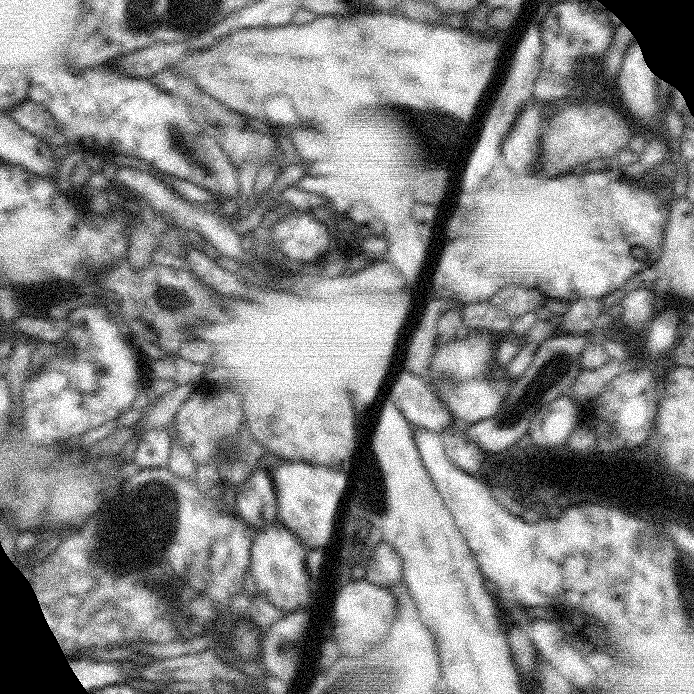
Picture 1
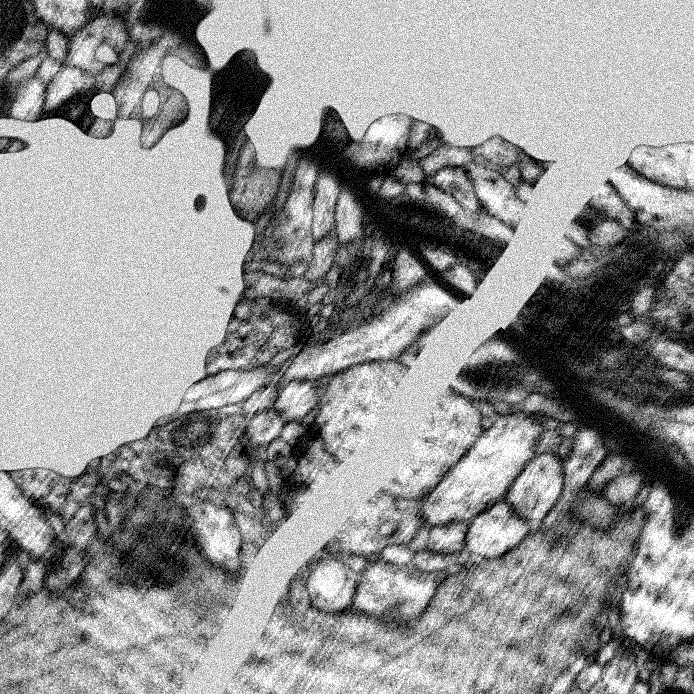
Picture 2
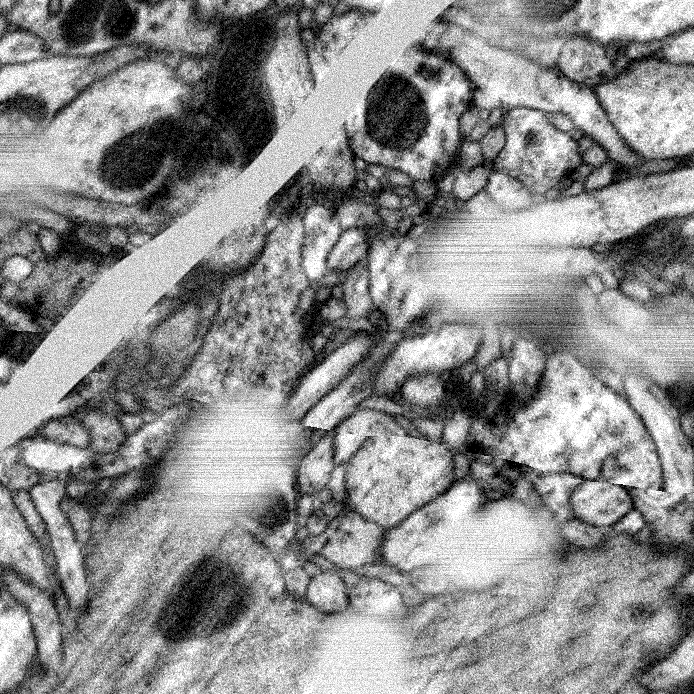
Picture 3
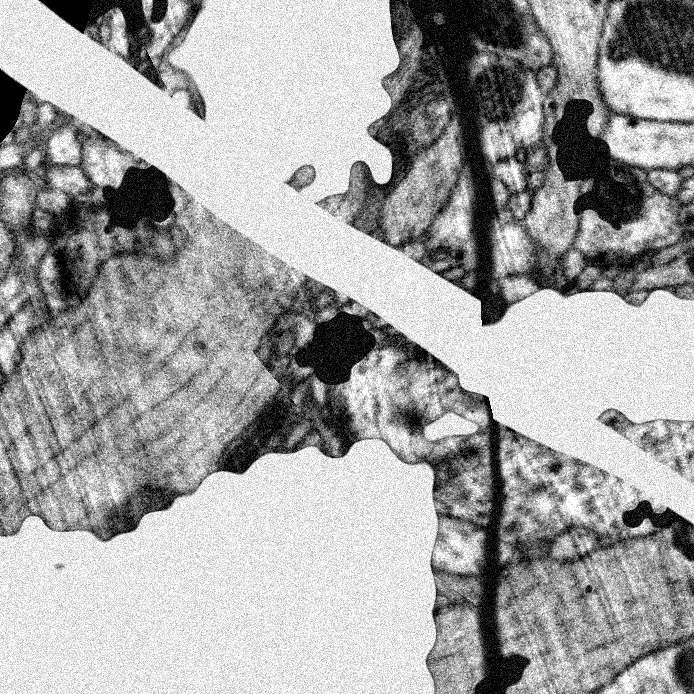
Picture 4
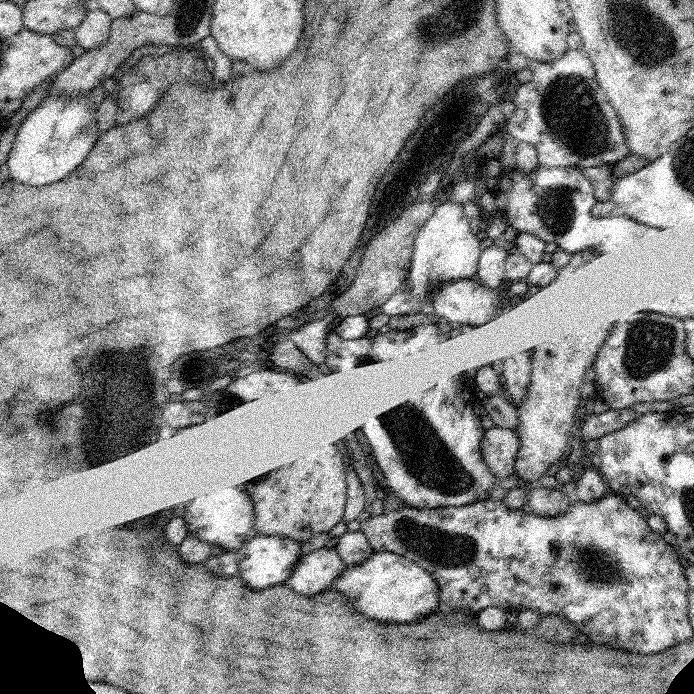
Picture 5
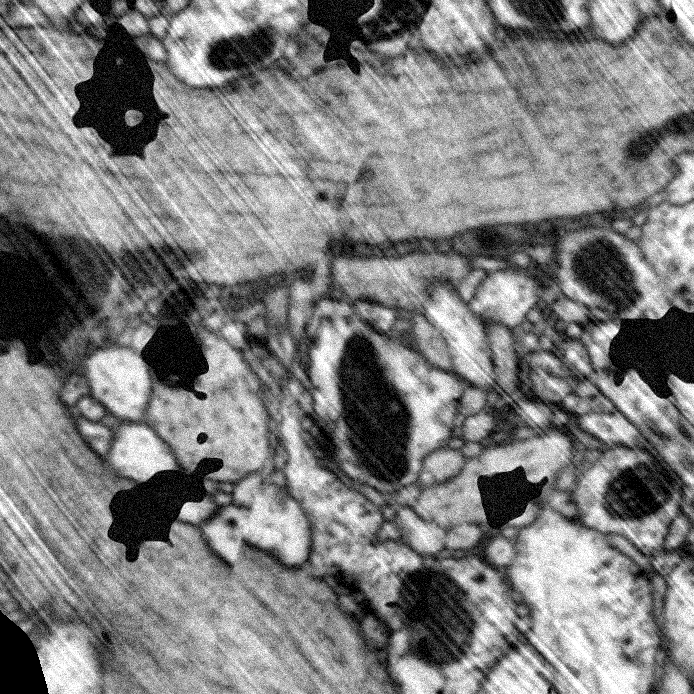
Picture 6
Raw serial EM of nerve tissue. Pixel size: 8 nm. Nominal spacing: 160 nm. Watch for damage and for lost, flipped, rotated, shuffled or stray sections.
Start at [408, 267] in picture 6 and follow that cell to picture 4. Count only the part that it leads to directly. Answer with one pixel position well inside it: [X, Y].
[412, 205]

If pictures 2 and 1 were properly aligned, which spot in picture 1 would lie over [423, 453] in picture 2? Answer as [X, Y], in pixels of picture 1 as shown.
[286, 415]

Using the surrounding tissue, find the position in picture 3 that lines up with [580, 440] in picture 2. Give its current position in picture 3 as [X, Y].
[560, 501]

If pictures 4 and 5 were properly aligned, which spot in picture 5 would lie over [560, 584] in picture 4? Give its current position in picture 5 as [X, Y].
[536, 677]

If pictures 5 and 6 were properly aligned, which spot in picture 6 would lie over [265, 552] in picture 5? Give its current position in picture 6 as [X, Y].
[162, 462]

